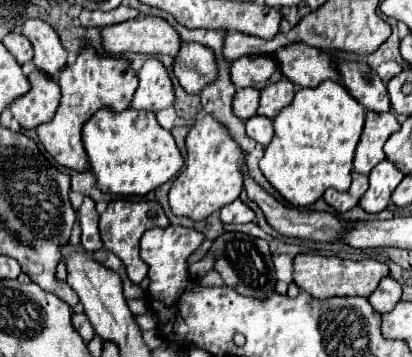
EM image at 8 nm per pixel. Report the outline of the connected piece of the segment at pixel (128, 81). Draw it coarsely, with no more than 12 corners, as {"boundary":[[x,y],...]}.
{"boundary":[[80,52],[60,72],[62,100],[36,128],[46,152],[84,172],[82,126],[122,112],[138,86],[128,60]]}

